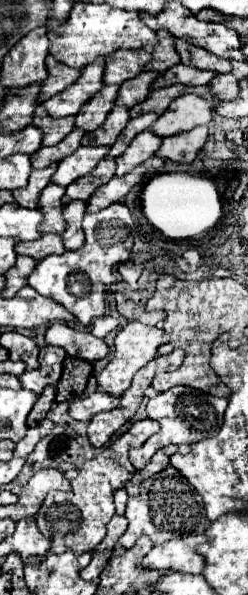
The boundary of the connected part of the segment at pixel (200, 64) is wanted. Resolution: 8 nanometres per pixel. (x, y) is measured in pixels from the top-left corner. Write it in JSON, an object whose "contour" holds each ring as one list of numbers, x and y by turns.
{"contour":[[176,40,176,50,182,58,182,64,188,64,188,66,194,66,194,68,200,68,200,70,212,70,216,74,228,74,232,70,230,60,218,58,218,56,190,44,190,42]]}

